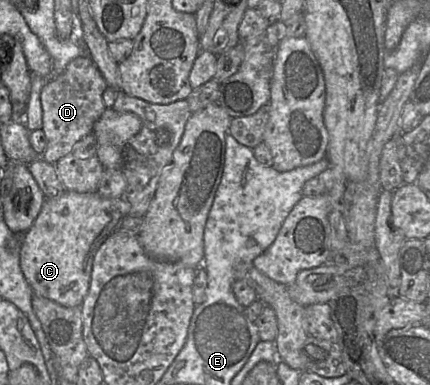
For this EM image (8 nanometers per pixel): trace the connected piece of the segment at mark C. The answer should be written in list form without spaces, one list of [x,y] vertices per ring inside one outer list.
[[[65,190],[58,197],[45,199],[34,224],[23,234],[20,251],[20,267],[33,293],[65,307],[81,306],[89,289],[94,255],[101,244],[118,229],[129,210],[130,205],[124,196],[106,199],[97,191],[77,193]]]

